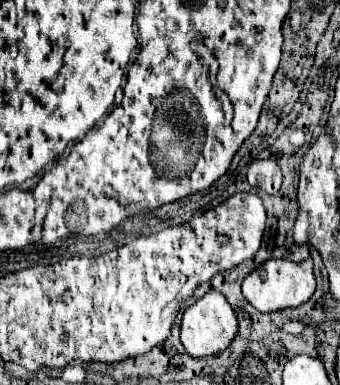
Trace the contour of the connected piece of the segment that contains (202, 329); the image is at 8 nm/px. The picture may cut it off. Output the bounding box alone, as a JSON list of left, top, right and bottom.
[181,291,239,357]

